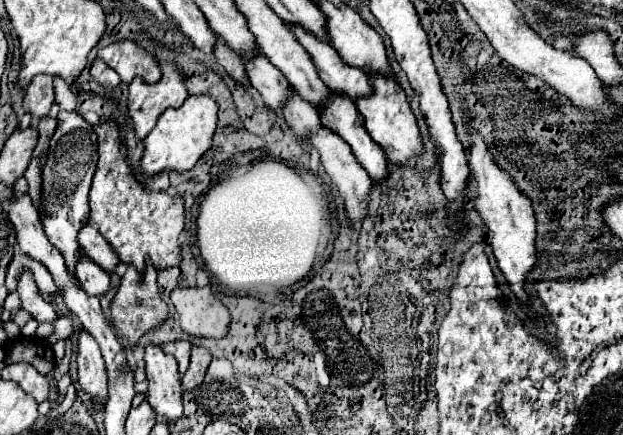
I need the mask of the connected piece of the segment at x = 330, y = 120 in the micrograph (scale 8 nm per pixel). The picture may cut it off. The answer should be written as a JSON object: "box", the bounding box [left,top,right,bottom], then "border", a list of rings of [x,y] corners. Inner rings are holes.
{"box":[320,93,388,181],"border":[[[332,93],[332,101],[328,101],[328,105],[324,105],[324,113],[320,113],[320,121],[324,127],[332,129],[352,147],[356,159],[370,173],[374,181],[380,181],[382,177],[388,175],[386,169],[388,159],[384,151],[368,135],[356,105],[352,105],[348,97],[340,97],[340,93]]]}

